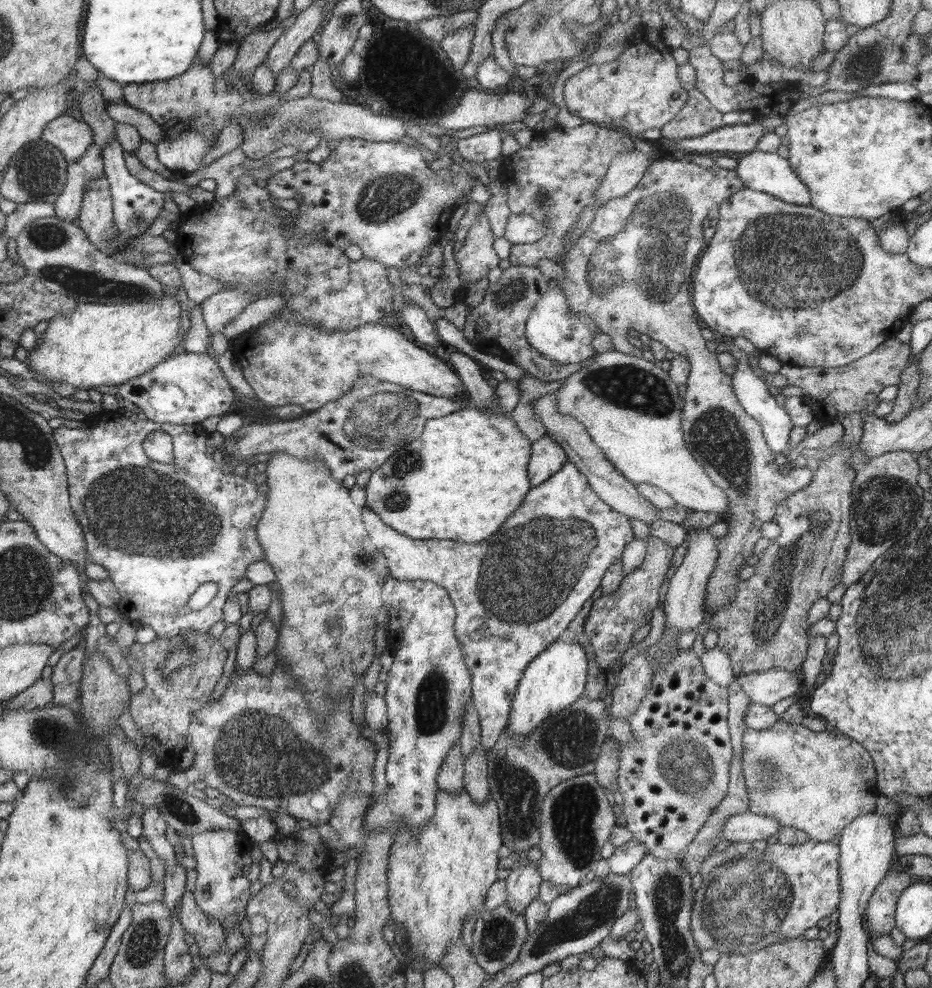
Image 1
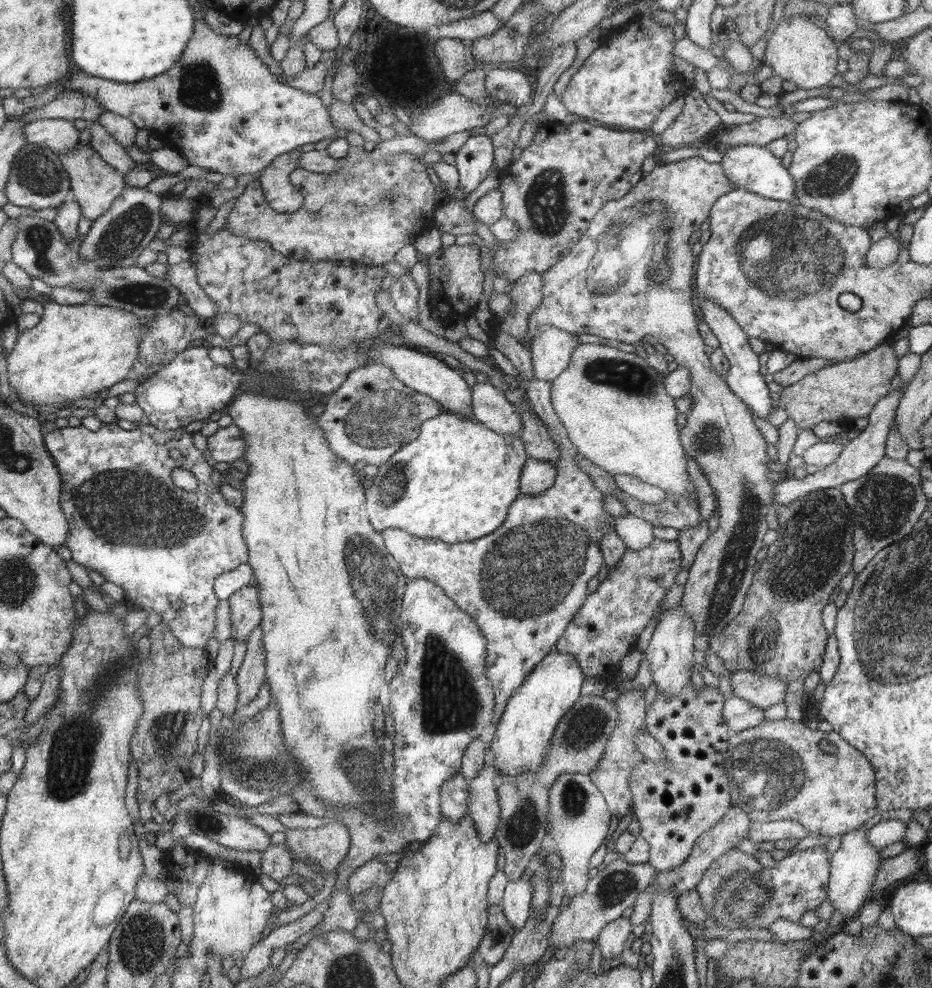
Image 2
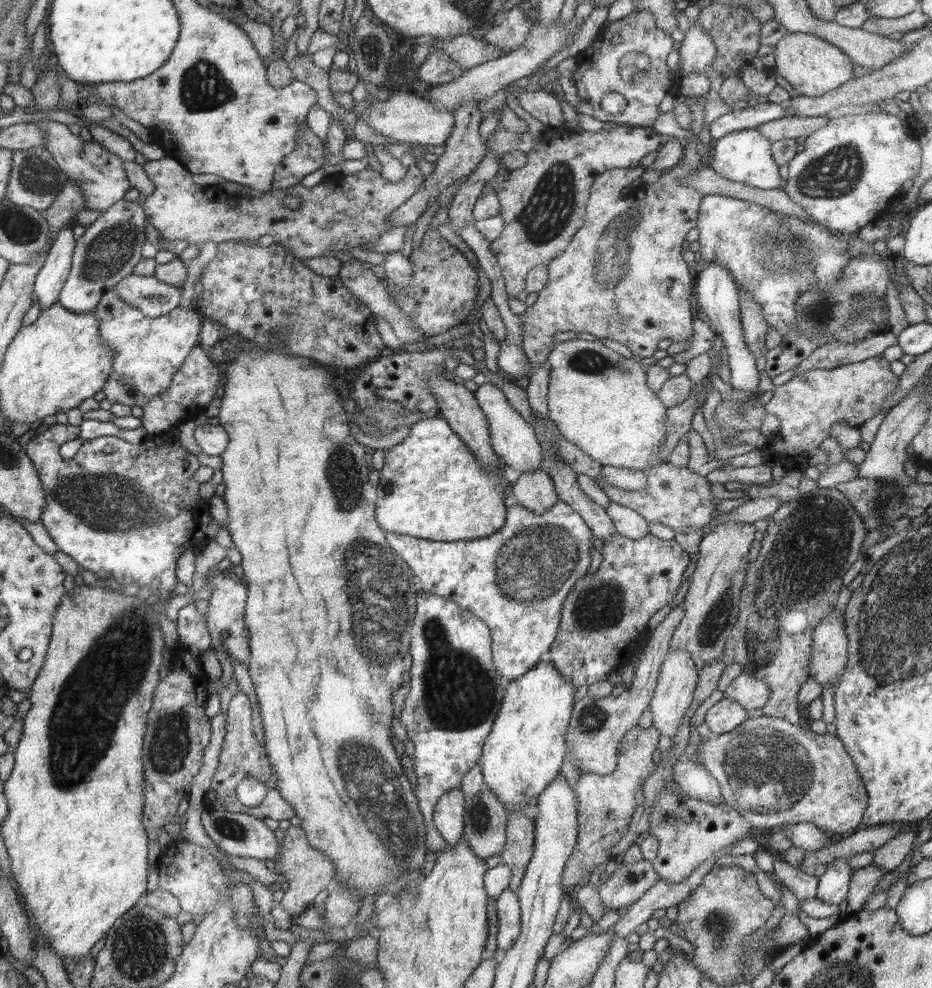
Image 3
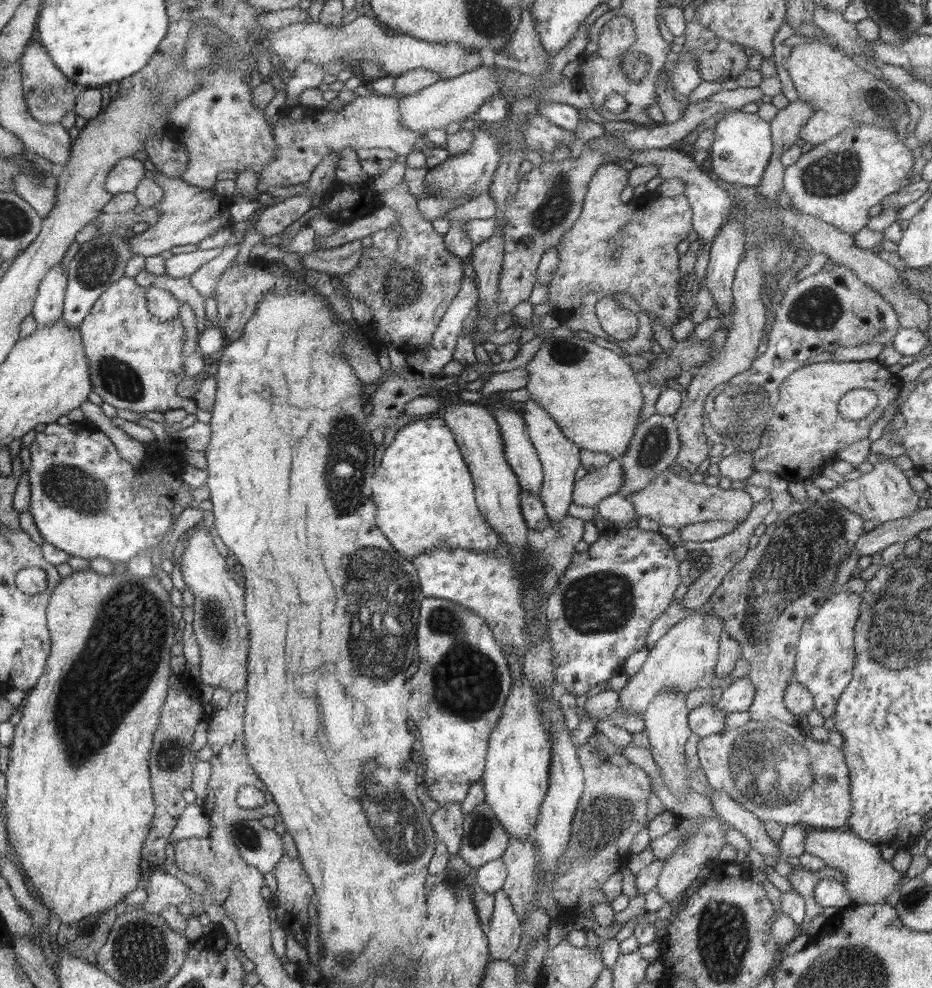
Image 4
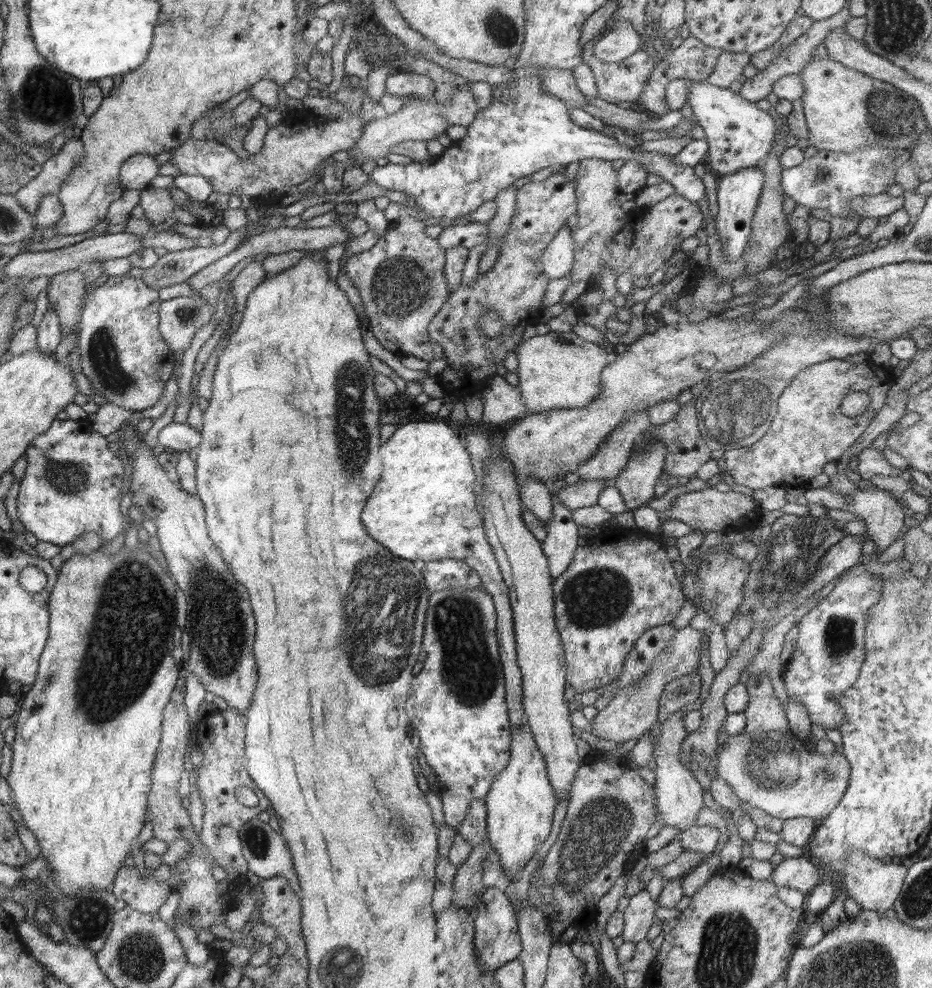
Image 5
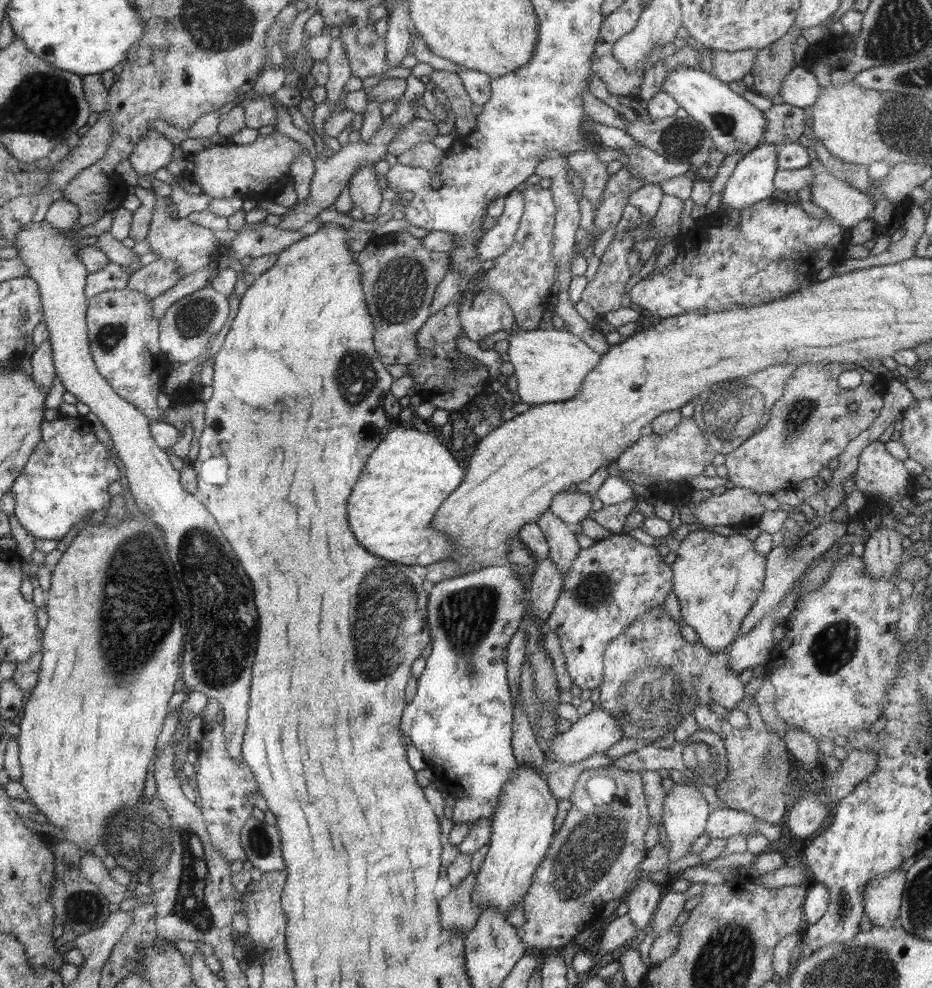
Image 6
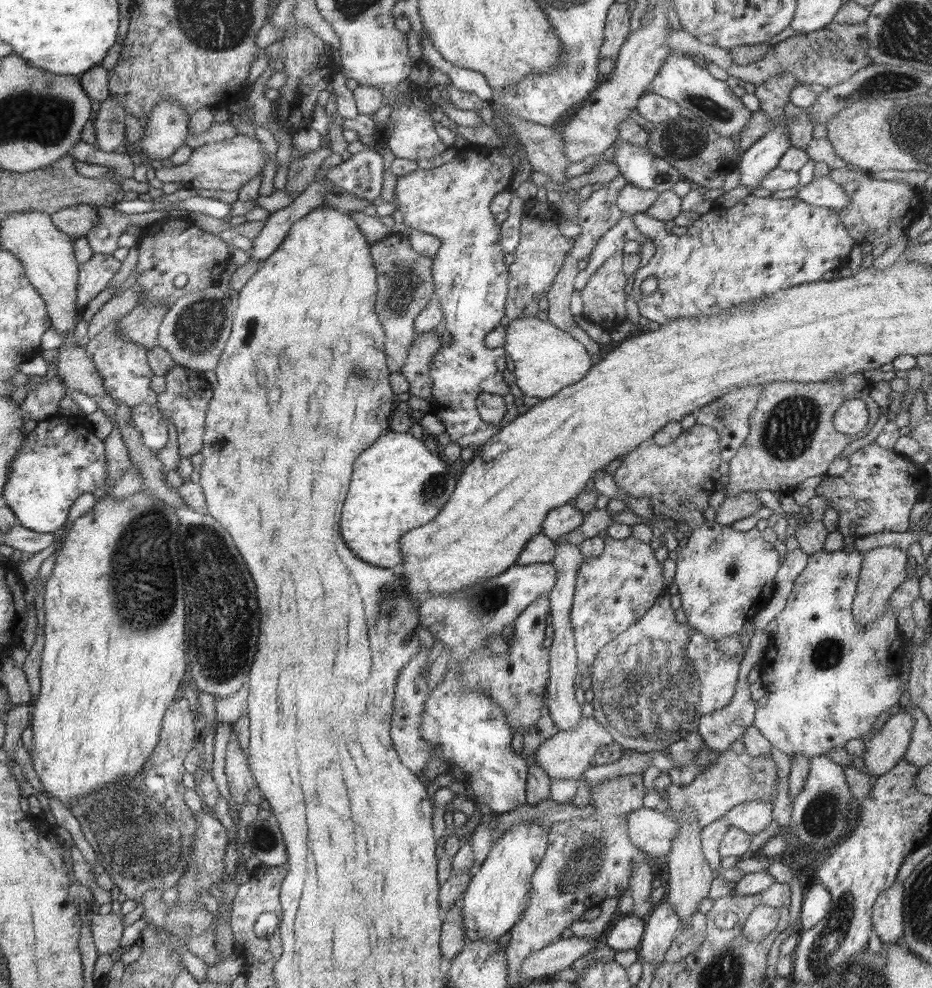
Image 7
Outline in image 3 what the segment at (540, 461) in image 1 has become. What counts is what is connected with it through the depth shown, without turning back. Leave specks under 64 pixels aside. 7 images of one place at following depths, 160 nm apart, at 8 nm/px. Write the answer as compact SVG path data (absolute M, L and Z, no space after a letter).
M542 470L522 474L511 486L512 504L522 506L534 514L544 514L550 507L558 503L552 477Z

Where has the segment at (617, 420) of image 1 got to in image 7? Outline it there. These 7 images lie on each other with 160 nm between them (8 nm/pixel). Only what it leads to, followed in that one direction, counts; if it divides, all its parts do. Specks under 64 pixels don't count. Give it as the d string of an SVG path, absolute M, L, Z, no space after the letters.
M537 316L517 318L505 322L504 327L506 343L503 347L508 361L512 363L509 377L520 387L524 396L535 396L542 400L550 398L565 386L580 382L593 366L586 347L548 319L541 320Z

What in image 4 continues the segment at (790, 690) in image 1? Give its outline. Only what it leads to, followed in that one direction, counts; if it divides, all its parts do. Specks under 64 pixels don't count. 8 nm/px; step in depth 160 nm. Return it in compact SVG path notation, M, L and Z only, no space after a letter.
M745 676L734 678L730 686L723 690L720 702L715 706L728 713L748 712L755 698L755 686L751 680Z

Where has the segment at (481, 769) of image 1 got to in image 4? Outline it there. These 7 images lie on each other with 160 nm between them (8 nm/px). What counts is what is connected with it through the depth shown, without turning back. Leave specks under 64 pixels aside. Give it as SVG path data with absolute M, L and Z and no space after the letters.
M484 802L476 807L474 812L464 814L463 817L463 841L457 856L465 862L467 871L476 871L491 860L501 858L511 837L504 830L500 821L495 817L489 806Z

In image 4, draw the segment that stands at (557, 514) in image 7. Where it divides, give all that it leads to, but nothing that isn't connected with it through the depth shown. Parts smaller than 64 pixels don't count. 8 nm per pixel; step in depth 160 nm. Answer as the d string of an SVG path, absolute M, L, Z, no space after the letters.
M618 459L612 463L586 474L575 482L572 502L578 506L596 508L597 505L614 494L619 494L624 484L624 471Z

